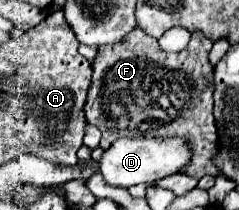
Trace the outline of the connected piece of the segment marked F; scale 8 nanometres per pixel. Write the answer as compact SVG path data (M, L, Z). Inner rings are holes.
M140 27L134 29L124 41L116 45L100 45L98 57L92 63L94 75L92 85L86 101L86 121L96 125L102 131L100 147L108 149L110 143L114 143L120 137L180 137L186 139L190 147L190 163L182 173L200 179L204 175L218 175L218 167L214 163L214 157L220 153L218 143L218 129L212 115L214 109L214 67L208 59L208 53L212 49L212 41L208 37L202 37L202 33L192 33L192 39L188 43L188 49L180 53L166 53L160 49L158 41L154 37L148 37Z

